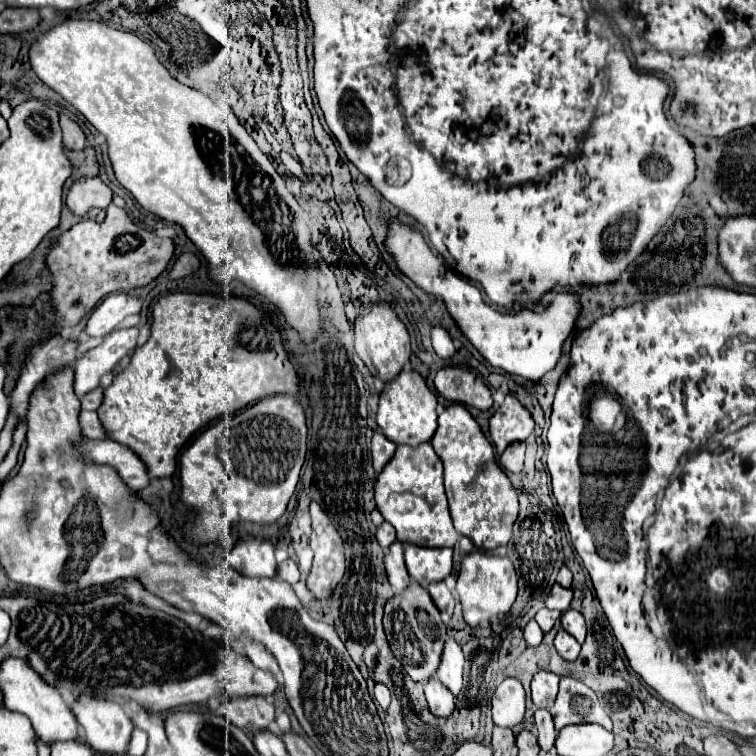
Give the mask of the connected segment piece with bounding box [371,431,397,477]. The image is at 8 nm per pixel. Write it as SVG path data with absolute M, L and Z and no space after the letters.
M379 431L373 435L373 441L371 441L371 463L373 463L375 477L389 463L389 459L395 453L395 449L397 449L397 445L393 441L389 441L385 435L381 435Z

